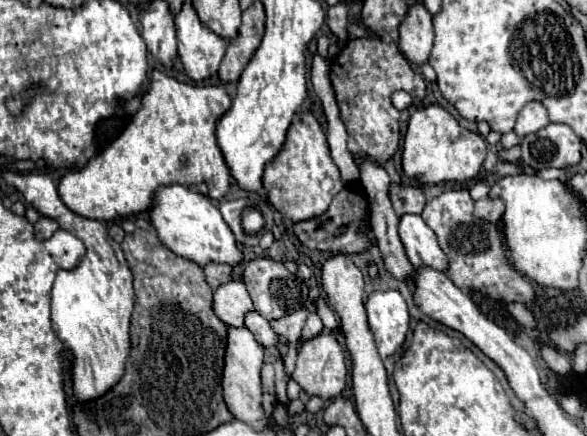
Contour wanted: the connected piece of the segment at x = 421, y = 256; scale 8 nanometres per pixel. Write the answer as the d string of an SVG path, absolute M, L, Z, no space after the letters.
M403 215L399 219L399 237L413 267L427 265L439 271L447 269L447 257L421 215Z

